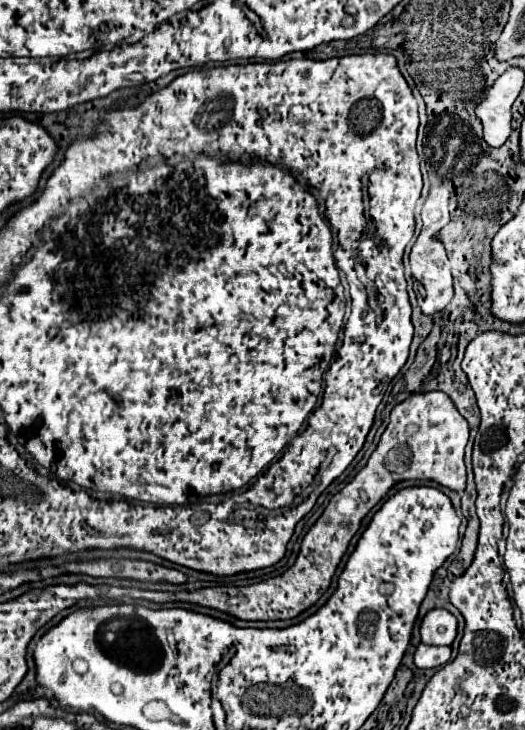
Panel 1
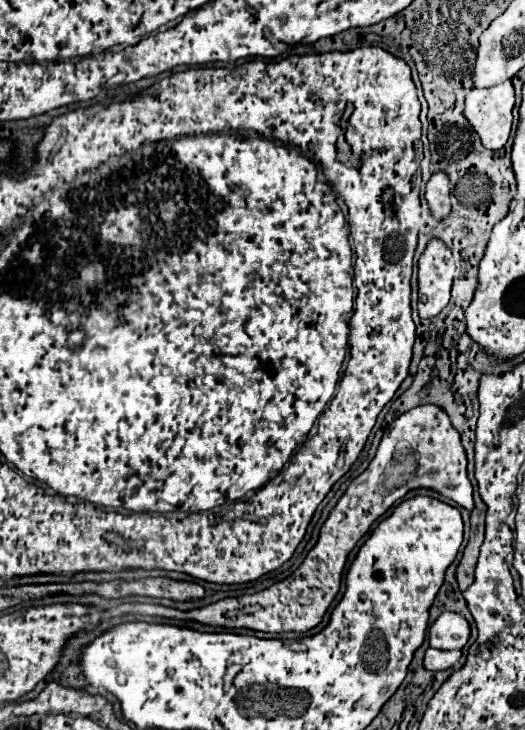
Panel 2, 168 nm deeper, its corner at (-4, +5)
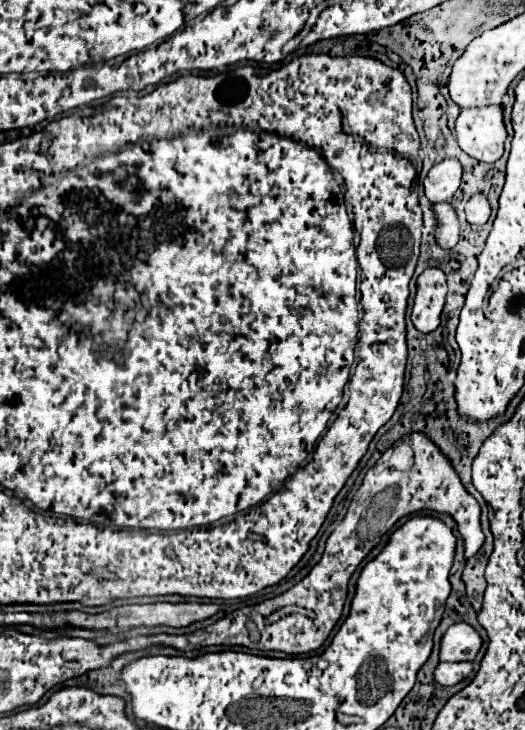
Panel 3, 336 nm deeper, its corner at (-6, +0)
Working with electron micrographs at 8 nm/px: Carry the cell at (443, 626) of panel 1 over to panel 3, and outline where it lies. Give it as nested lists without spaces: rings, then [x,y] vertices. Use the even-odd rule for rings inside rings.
[[[454,623],[442,637],[440,661],[472,661],[482,645],[480,635],[468,623]]]

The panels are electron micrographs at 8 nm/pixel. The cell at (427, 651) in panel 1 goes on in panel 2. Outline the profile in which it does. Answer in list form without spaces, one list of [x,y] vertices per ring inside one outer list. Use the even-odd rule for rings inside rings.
[[[428,648],[426,656],[424,656],[424,668],[438,672],[438,670],[448,670],[452,668],[458,660],[460,660],[462,652],[460,650],[450,650],[450,652],[442,652],[436,648]]]

